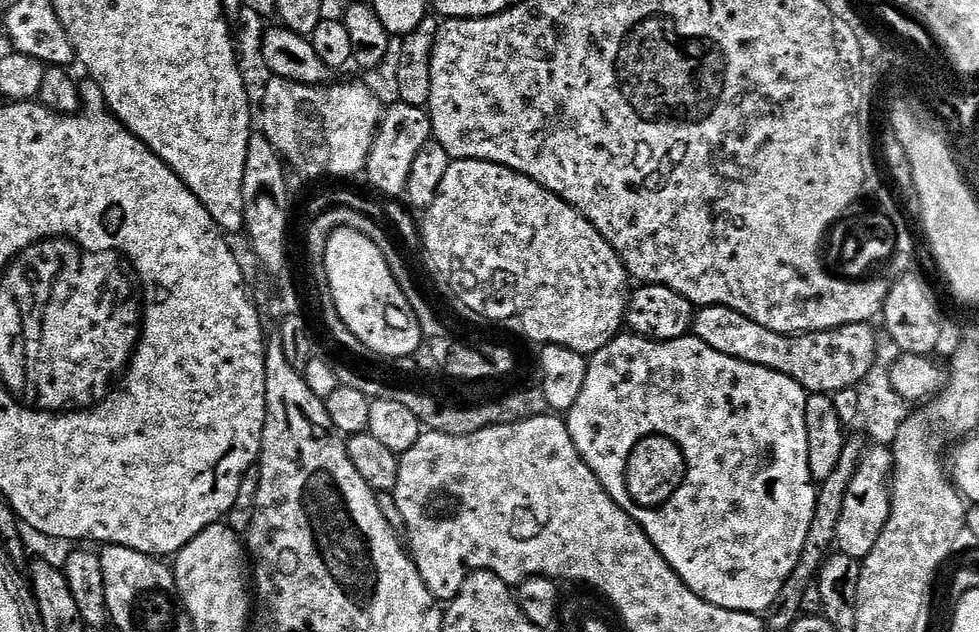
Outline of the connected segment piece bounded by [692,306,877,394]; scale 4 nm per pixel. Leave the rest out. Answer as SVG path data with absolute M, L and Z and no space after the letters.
M726 306L701 307L695 313L692 332L706 346L718 350L718 354L730 354L742 362L750 362L758 366L766 366L775 372L794 378L809 394L833 394L847 388L855 389L877 367L876 364L876 332L871 323L851 324L841 328L831 328L825 332L801 332L794 336L778 334L774 330L766 330L766 326L758 326L758 322L750 322L738 310L730 310Z

